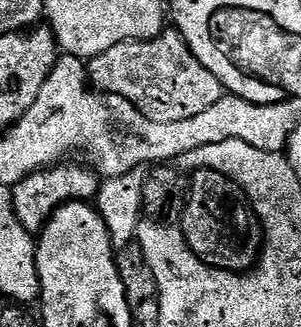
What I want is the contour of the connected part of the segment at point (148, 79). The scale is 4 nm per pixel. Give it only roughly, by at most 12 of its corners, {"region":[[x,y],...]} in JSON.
{"region":[[174,27],[90,58],[96,90],[157,123],[225,96]]}

